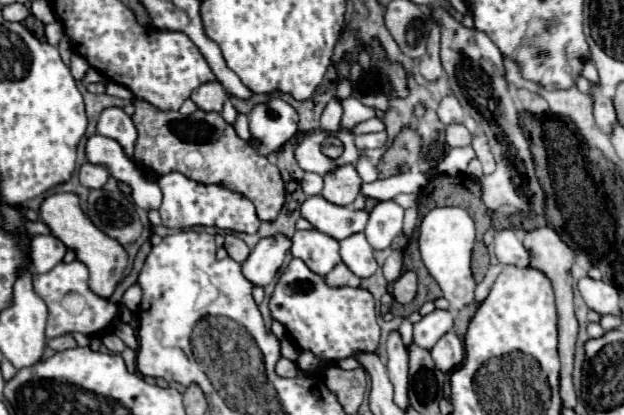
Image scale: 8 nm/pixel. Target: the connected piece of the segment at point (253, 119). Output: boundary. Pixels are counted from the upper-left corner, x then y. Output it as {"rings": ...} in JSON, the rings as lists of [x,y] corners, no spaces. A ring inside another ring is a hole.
{"rings":[[[281,98],[253,106],[249,112],[249,132],[255,150],[267,158],[275,156],[297,132],[297,122],[295,108]]]}

